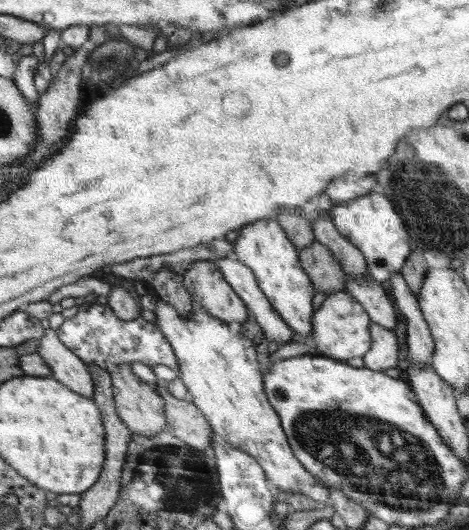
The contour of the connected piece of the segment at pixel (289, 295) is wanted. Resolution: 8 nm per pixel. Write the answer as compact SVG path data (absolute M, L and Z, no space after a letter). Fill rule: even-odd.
M261 219L245 225L233 244L232 256L247 265L255 275L258 286L272 307L283 317L290 329L302 337L313 336L312 298L316 294L312 279L301 268L300 251L284 235L284 229L275 219Z

